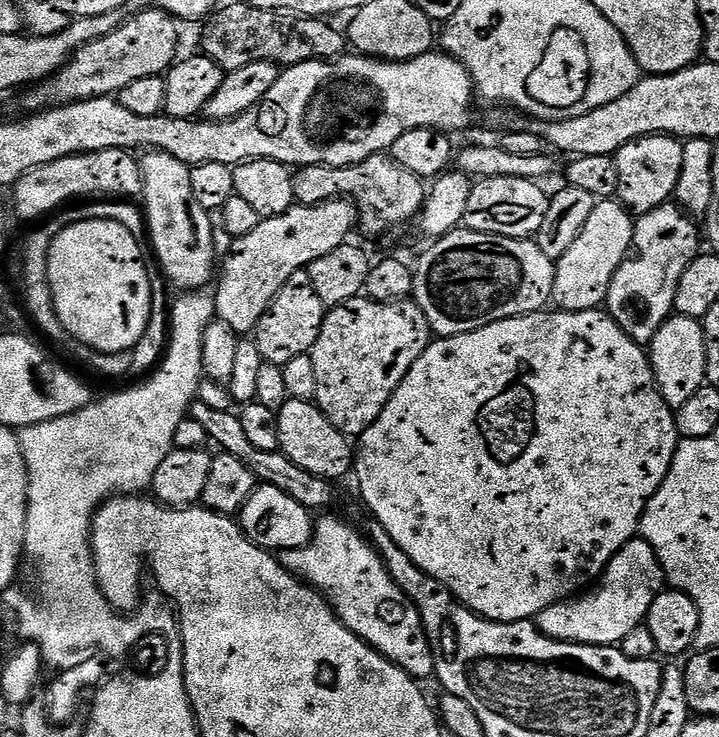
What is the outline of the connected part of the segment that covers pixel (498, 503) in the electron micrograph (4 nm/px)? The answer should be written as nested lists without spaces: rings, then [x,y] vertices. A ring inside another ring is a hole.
[[[541,310],[531,312],[529,316],[515,316],[506,318],[502,322],[494,322],[490,326],[482,326],[478,330],[470,330],[466,334],[457,336],[446,336],[436,338],[428,345],[428,349],[420,355],[418,362],[410,366],[406,378],[394,390],[390,402],[378,414],[378,418],[365,430],[358,438],[358,447],[354,452],[354,477],[360,483],[360,496],[364,499],[366,507],[372,511],[371,515],[394,538],[394,542],[411,558],[430,578],[434,578],[442,586],[451,590],[460,603],[465,604],[468,609],[475,612],[477,616],[483,616],[485,620],[496,620],[499,624],[509,624],[519,620],[532,620],[540,615],[542,610],[554,606],[559,600],[567,600],[573,594],[579,593],[583,584],[591,585],[603,573],[604,567],[608,565],[640,531],[640,520],[644,517],[646,506],[650,498],[662,486],[666,474],[672,465],[672,459],[676,453],[676,445],[680,443],[682,437],[676,428],[676,414],[670,405],[662,398],[662,394],[656,388],[656,379],[652,373],[652,361],[649,353],[641,345],[635,344],[626,333],[614,322],[612,317],[604,310],[593,310],[590,312],[561,312],[559,310]]]

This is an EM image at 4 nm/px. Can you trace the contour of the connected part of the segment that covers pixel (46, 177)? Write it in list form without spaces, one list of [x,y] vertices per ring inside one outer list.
[[[107,148],[58,158],[24,172],[22,178],[16,180],[11,192],[17,214],[24,220],[39,221],[65,207],[73,198],[96,198],[101,194],[108,198],[136,198],[143,190],[144,174],[140,171],[139,159],[123,148]]]

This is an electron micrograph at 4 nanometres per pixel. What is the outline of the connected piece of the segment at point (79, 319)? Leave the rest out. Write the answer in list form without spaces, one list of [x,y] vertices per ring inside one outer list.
[[[78,220],[67,224],[54,238],[48,251],[48,285],[52,291],[54,310],[62,326],[74,340],[90,346],[96,352],[131,353],[142,338],[150,318],[149,265],[140,253],[141,241],[113,220]]]

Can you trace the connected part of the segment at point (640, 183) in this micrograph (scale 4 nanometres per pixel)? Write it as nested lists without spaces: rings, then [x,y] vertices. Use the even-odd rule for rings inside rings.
[[[643,136],[616,151],[614,157],[618,166],[618,190],[616,196],[632,214],[643,214],[673,199],[678,186],[678,174],[682,174],[683,143],[675,136]]]

